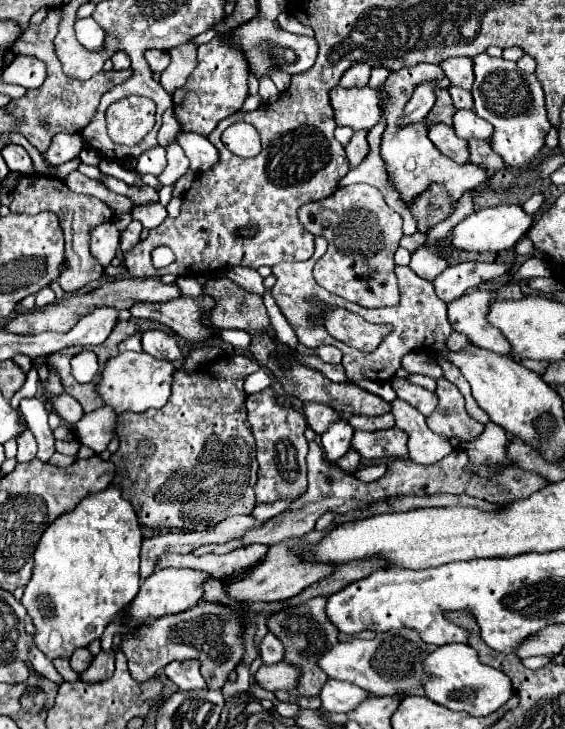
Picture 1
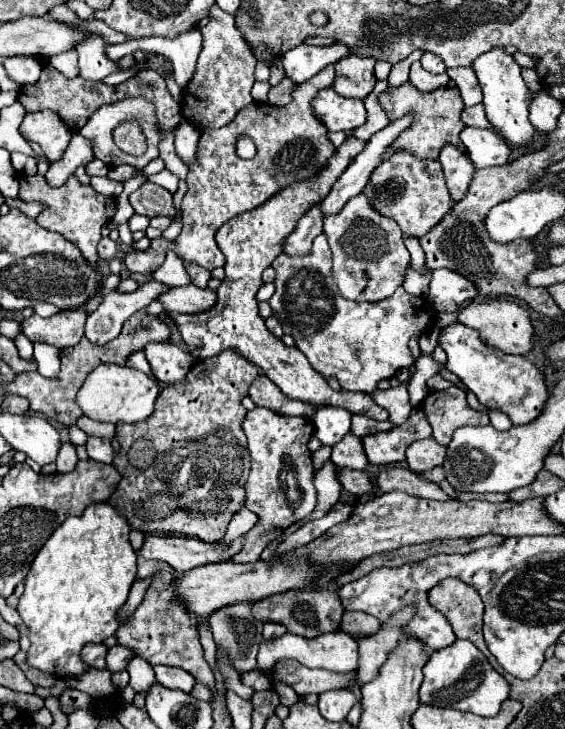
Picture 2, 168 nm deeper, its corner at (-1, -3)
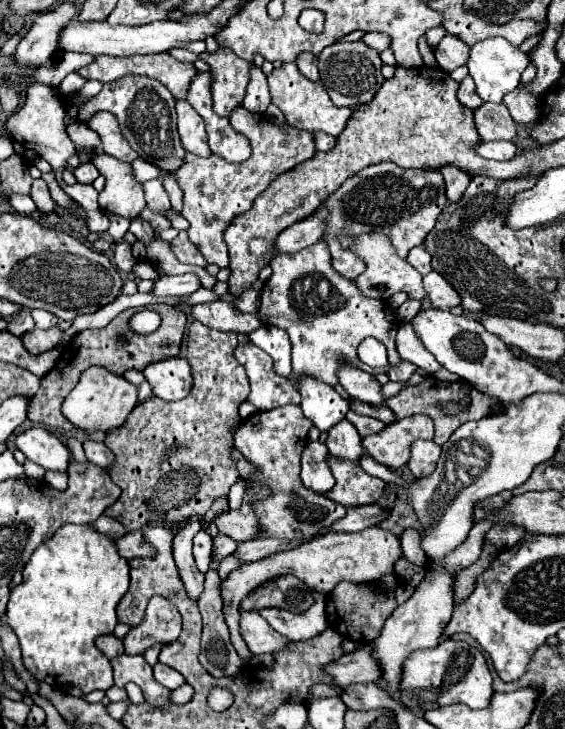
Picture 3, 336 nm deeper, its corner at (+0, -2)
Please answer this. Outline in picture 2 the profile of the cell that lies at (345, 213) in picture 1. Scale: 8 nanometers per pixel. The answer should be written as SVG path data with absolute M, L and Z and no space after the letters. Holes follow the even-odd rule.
M357 195L345 203L337 215L325 217L323 233L333 251L333 277L345 299L381 301L405 281L409 269L409 251L403 245L401 229L393 219L385 219L373 211L365 195Z

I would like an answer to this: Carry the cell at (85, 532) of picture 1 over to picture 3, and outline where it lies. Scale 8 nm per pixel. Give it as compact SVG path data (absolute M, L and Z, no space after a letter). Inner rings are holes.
M64 524L48 542L42 542L34 550L30 562L22 570L22 584L12 588L6 622L12 626L20 640L24 668L28 668L28 672L32 672L38 680L52 686L72 684L78 686L84 694L92 690L108 690L114 686L110 660L94 646L96 636L112 634L116 628L116 606L126 594L130 582L130 562L116 554L112 540L114 538L108 538L106 534L98 534L92 524Z

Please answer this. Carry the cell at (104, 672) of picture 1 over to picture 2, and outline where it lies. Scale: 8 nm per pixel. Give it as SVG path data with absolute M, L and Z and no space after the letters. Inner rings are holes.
M115 645L115 647L111 647L109 653L107 653L107 669L109 669L111 673L123 671L133 657L135 657L135 653L133 653L129 647Z

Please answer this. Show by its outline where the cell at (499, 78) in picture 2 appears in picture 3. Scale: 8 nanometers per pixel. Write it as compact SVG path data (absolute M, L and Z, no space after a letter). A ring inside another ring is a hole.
M488 38L488 40L482 40L482 42L472 46L466 66L470 70L470 76L476 82L478 96L484 102L500 104L502 98L520 84L520 76L522 76L524 68L528 66L528 56L524 52L520 52L516 46L512 46L504 38Z

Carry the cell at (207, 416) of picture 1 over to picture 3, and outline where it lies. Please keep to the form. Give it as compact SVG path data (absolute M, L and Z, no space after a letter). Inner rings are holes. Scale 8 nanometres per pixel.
M192 322L188 328L188 362L192 368L194 386L192 392L176 402L166 402L162 398L148 398L140 402L128 420L120 428L106 432L104 444L114 452L116 460L108 468L110 478L122 488L120 498L108 506L106 516L116 518L126 526L126 530L142 530L146 524L180 524L188 522L192 516L198 516L202 530L210 536L216 536L216 522L206 522L206 514L212 508L216 498L228 494L230 486L238 482L240 474L236 462L232 460L232 430L240 424L238 406L248 398L248 376L244 366L234 358L236 332L212 330L200 322Z

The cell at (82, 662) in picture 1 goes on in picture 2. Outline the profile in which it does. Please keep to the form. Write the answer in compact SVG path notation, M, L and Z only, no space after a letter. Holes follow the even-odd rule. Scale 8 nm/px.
M89 643L83 647L81 657L85 659L85 663L89 663L93 669L105 669L107 667L107 647L103 643Z

